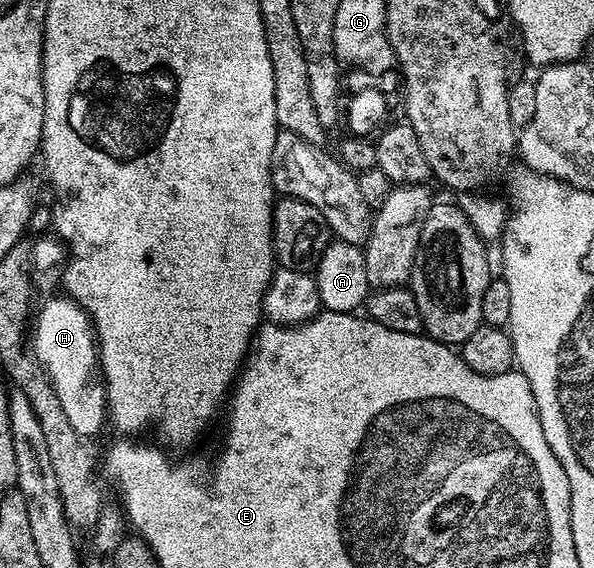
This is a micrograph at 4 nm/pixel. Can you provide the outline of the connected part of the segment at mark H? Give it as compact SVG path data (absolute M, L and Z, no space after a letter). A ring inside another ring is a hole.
M51 298L33 314L29 350L47 374L66 419L81 436L101 435L108 421L107 388L99 364L99 348L91 319L72 298Z

